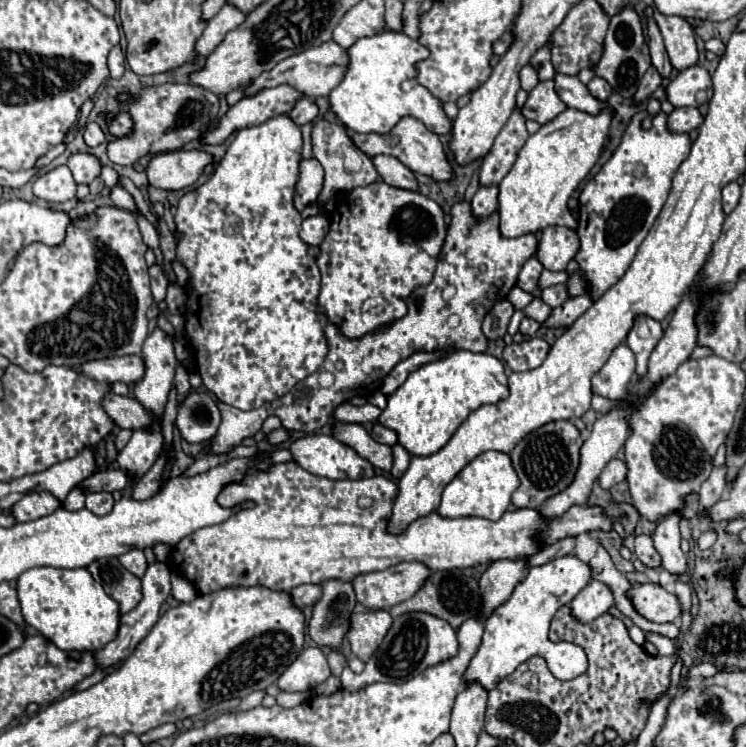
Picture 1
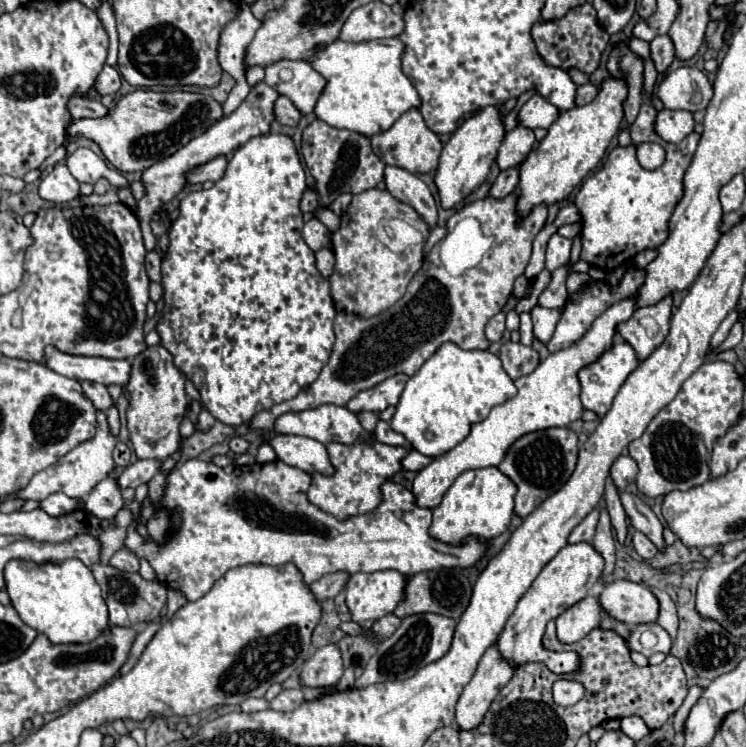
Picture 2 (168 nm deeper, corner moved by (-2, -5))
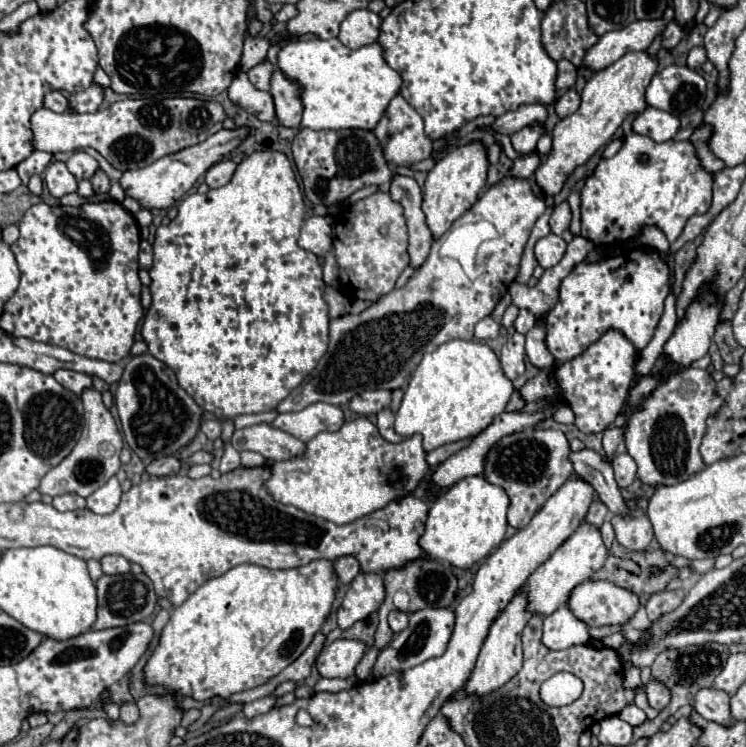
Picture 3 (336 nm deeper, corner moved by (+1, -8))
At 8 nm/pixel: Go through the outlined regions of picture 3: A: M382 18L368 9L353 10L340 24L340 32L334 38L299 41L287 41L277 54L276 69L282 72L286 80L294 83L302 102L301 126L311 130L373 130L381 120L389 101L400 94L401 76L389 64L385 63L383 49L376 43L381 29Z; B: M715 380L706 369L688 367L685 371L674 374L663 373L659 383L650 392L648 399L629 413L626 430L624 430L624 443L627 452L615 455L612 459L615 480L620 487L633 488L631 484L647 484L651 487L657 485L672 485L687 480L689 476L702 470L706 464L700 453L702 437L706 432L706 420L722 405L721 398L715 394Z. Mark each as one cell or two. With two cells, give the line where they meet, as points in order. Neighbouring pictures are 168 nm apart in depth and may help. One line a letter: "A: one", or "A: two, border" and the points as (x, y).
A: two, border (335, 37), (352, 49), (366, 43), (375, 43)
B: two, border (626, 452), (632, 457), (637, 466), (637, 481)

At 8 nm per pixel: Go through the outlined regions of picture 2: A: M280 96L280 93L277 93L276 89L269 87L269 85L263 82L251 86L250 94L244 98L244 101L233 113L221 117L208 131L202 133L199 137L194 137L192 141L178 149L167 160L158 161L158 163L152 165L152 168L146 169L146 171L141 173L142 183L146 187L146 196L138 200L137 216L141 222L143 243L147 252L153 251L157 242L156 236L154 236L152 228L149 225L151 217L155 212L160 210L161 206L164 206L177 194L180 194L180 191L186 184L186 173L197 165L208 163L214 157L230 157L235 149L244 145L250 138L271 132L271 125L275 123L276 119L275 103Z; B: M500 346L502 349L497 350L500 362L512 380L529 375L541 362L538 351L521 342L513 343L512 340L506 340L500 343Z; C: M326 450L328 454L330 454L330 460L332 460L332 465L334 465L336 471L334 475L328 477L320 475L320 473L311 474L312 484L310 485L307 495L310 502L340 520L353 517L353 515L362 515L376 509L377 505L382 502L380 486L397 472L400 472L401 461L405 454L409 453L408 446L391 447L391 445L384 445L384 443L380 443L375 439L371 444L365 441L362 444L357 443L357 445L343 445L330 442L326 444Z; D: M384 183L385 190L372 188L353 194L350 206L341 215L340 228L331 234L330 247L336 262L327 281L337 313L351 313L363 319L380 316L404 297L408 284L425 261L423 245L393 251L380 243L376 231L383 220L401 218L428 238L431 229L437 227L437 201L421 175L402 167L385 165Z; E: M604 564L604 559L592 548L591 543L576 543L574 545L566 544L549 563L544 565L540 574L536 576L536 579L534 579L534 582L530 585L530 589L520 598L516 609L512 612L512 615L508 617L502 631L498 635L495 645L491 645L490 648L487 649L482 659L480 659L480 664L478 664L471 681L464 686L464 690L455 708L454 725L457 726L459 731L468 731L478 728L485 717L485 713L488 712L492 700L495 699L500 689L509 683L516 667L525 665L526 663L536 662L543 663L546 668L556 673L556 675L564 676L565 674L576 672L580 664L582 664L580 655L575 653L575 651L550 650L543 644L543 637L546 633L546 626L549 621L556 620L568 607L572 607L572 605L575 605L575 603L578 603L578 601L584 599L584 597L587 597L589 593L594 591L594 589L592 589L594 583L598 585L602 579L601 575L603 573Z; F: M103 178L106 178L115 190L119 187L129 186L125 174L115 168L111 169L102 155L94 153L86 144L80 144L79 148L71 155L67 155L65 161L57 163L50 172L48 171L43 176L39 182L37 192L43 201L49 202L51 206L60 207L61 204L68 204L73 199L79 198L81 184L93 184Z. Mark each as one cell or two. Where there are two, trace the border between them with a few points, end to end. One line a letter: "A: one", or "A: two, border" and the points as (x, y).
A: one
B: one
C: one
D: two, border (385, 190), (399, 200), (409, 204), (431, 228)
E: two, border (495, 645), (496, 651), (514, 668)
F: two, border (64, 161), (69, 172), (81, 183)

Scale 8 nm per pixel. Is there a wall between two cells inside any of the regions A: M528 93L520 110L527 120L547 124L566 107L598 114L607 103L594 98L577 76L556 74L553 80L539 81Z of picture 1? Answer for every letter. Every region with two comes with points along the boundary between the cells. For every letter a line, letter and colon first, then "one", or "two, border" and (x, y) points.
A: two, border (553, 80), (555, 93), (567, 106)

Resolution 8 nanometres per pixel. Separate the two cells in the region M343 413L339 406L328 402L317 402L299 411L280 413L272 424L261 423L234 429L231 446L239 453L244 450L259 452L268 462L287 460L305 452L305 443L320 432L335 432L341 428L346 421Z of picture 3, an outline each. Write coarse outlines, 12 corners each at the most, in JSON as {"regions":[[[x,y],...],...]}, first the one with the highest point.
{"regions":[[[317,402],[278,414],[272,425],[307,443],[346,421],[339,406]],[[266,423],[234,429],[239,453],[268,462],[300,456],[302,440]]]}

